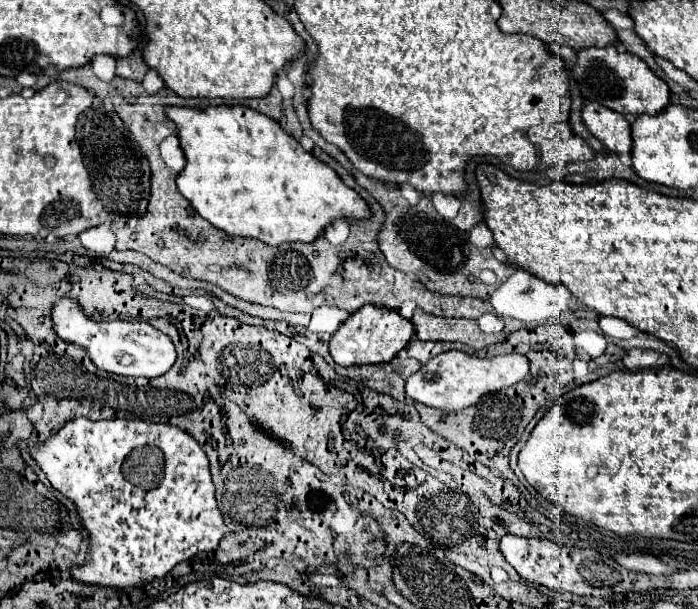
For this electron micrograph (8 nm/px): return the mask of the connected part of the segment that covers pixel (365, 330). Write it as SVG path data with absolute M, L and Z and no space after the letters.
M363 305L359 311L351 313L349 319L335 331L335 335L329 341L329 351L333 361L341 367L387 363L409 343L411 335L413 335L413 323L401 317L397 311L377 305Z

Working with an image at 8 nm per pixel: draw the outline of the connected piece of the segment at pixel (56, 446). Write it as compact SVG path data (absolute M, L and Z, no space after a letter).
M79 417L69 421L57 437L51 437L31 451L31 457L51 485L77 505L83 525L91 535L87 563L71 567L71 575L77 581L129 591L155 577L165 577L177 563L187 561L201 551L215 551L225 535L225 523L217 509L207 455L199 443L179 427L125 419L89 421Z

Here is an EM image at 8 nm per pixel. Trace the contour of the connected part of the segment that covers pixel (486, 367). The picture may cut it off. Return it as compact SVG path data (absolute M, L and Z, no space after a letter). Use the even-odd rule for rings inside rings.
M447 351L433 357L415 375L411 375L405 383L405 391L413 401L423 403L427 407L459 411L473 405L481 395L503 387L511 387L521 379L525 379L527 375L529 375L529 359L521 353L481 359L477 355L467 355L463 351Z

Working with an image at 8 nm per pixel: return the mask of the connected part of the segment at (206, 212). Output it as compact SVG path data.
M215 105L203 109L167 107L165 115L177 125L177 137L185 155L185 167L177 175L179 193L195 207L195 211L217 229L253 237L267 245L289 241L313 241L335 219L365 219L369 215L367 203L347 187L339 175L305 151L295 137L285 133L277 121L263 117L263 113L243 105Z

